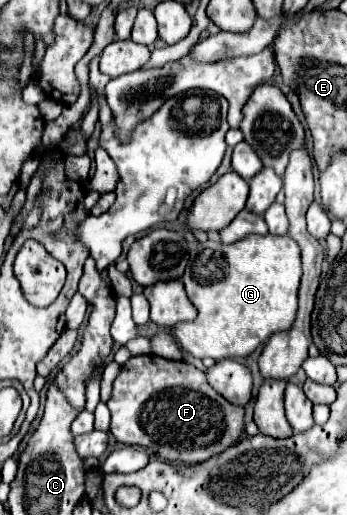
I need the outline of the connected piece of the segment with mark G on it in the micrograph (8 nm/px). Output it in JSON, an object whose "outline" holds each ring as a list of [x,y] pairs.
{"outline":[[[246,236],[236,244],[204,242],[192,252],[182,276],[190,302],[198,308],[194,322],[172,328],[178,346],[196,358],[246,358],[272,334],[292,328],[298,310],[300,248],[288,236]]]}

